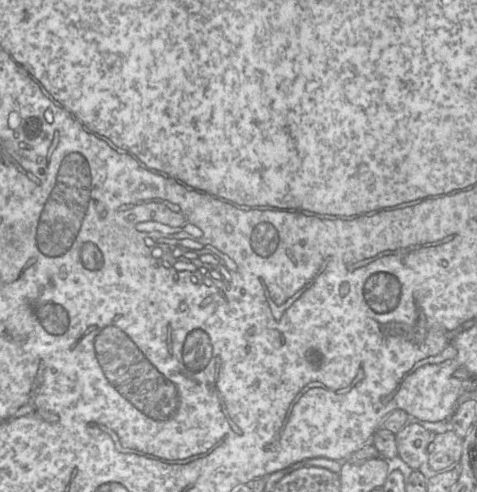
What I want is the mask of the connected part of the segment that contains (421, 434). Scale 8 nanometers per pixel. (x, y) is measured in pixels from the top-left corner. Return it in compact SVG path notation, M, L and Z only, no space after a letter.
M411 420L396 435L398 456L412 470L427 472L428 445L433 435L418 420Z

